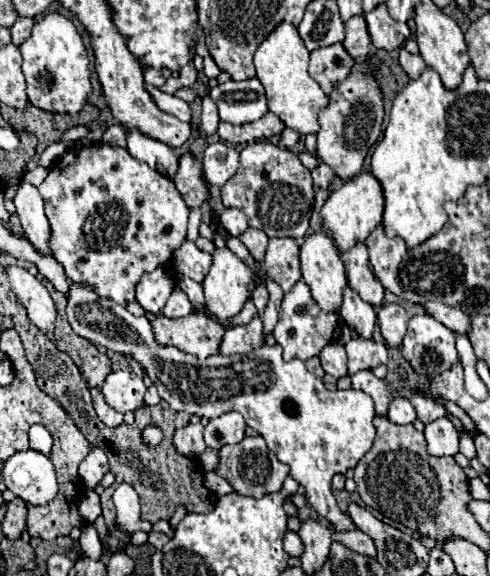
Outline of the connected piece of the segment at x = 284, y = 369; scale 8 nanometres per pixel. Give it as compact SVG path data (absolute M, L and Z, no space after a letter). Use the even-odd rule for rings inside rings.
M69 283L67 291L67 317L71 329L89 339L97 347L105 347L109 351L121 353L125 357L135 359L147 373L147 377L153 381L153 385L159 389L159 397L169 403L171 409L175 411L185 411L197 417L213 419L219 417L227 411L237 411L243 415L245 423L253 427L263 439L267 441L267 447L277 455L281 463L287 463L291 469L291 477L305 487L305 495L309 505L325 519L333 523L335 531L347 531L355 529L351 519L343 515L335 503L333 491L331 491L331 479L339 471L347 471L357 465L357 461L371 449L373 437L375 437L375 427L373 427L373 399L365 395L363 391L357 389L345 389L345 391L327 391L323 381L309 373L305 369L305 363L301 359L291 359L283 361L283 351L281 345L263 345L259 349L253 349L251 353L245 355L213 355L209 357L209 367L203 367L201 361L181 349L173 349L173 345L157 345L153 337L153 325L151 321L141 315L135 317L131 315L125 307L117 305L115 301L109 301L107 297L101 297L95 293L91 285L81 285L81 283ZM261 381L271 381L267 389L261 391Z

